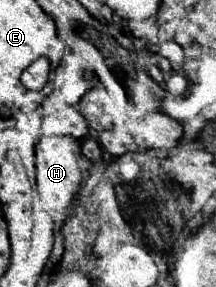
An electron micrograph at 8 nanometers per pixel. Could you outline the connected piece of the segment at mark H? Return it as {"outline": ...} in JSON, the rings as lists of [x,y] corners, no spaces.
{"outline":[[[66,135],[60,137],[42,137],[36,145],[36,189],[40,195],[40,205],[46,213],[64,211],[70,203],[80,181],[80,167],[72,153],[72,141]]]}

